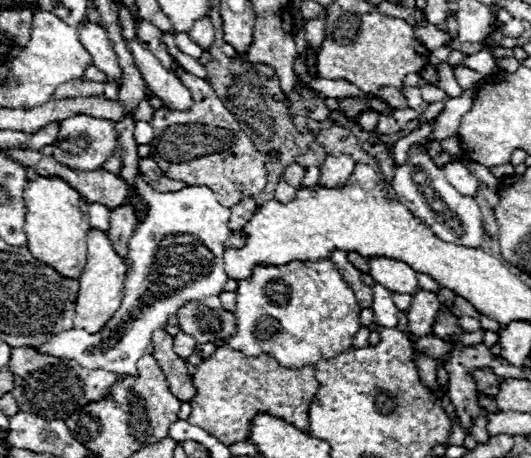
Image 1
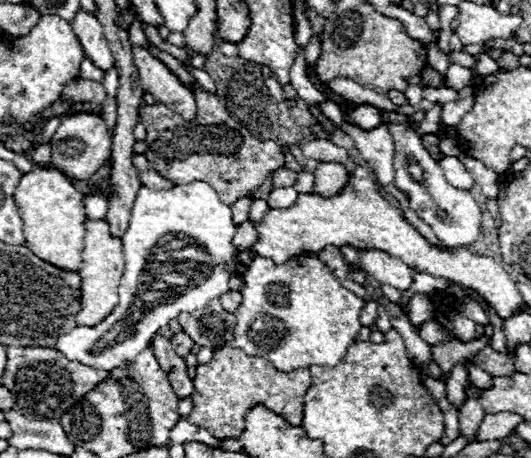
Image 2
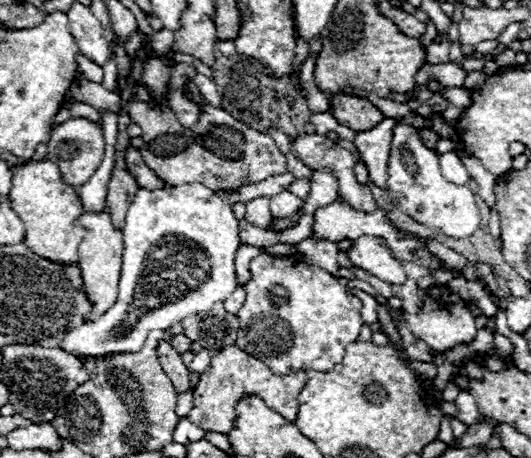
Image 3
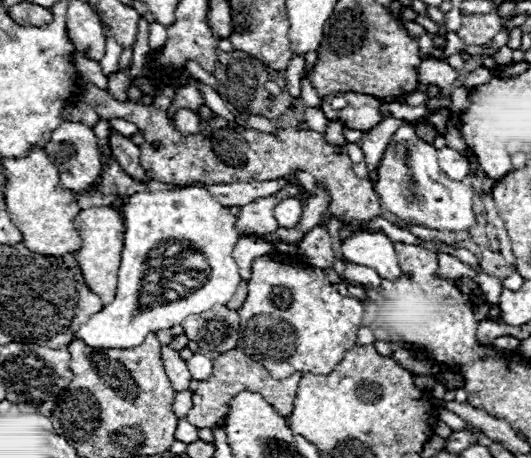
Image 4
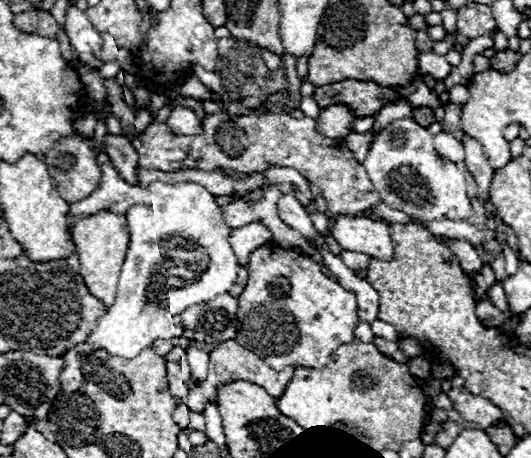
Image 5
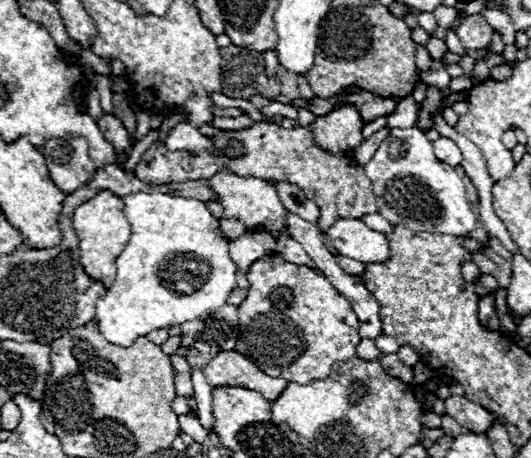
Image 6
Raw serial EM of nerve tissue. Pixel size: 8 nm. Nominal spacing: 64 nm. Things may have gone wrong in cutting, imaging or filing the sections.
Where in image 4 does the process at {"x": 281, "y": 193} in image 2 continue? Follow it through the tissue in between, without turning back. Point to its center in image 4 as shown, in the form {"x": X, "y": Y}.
{"x": 290, "y": 210}

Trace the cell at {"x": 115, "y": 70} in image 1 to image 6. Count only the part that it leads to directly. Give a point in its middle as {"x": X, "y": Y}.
{"x": 78, "y": 23}

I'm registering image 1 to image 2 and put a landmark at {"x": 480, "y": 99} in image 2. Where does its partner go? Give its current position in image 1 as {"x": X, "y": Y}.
{"x": 480, "y": 99}

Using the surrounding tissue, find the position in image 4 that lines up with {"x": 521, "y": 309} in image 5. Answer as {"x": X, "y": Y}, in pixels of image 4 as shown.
{"x": 522, "y": 319}

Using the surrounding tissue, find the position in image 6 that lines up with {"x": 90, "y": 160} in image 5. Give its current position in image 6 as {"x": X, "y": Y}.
{"x": 89, "y": 150}

